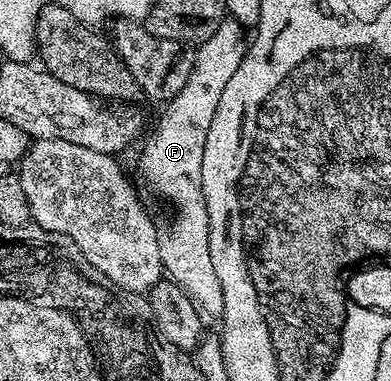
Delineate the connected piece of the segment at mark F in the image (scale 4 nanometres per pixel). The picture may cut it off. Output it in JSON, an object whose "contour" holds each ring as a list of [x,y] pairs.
{"contour":[[[226,18],[222,22],[222,26],[218,26],[218,30],[214,30],[214,34],[210,34],[210,38],[206,38],[206,42],[202,42],[195,49],[192,57],[192,69],[190,70],[190,78],[186,78],[186,86],[182,86],[182,90],[178,90],[178,94],[174,99],[167,101],[164,117],[156,124],[156,129],[152,132],[152,138],[145,144],[144,153],[140,156],[140,172],[144,175],[144,180],[148,184],[152,184],[152,188],[164,200],[172,203],[172,208],[176,213],[168,220],[168,225],[163,225],[160,232],[160,257],[162,258],[162,266],[165,273],[170,277],[172,283],[180,285],[184,289],[189,298],[196,303],[197,308],[206,310],[215,318],[224,315],[224,295],[222,294],[222,282],[218,282],[218,274],[214,270],[214,258],[210,258],[210,218],[206,214],[206,198],[202,194],[202,150],[206,150],[206,134],[210,131],[210,121],[214,119],[214,110],[218,110],[218,101],[222,98],[222,90],[226,90],[226,82],[230,82],[230,78],[234,78],[234,70],[238,70],[238,66],[244,61],[244,53],[246,51],[246,36],[244,40],[245,25],[239,24],[236,20]]]}

